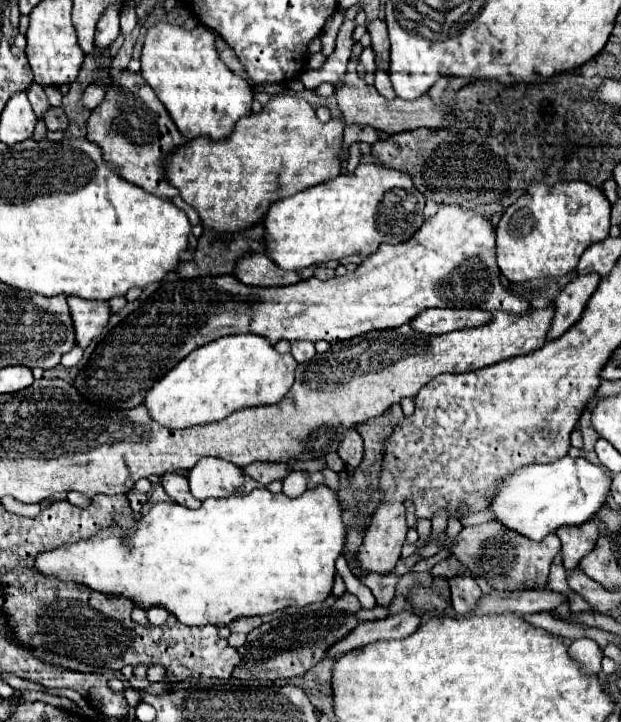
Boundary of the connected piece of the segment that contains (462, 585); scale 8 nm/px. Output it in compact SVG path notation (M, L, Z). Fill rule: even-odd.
M455 575L451 581L451 599L453 599L453 609L457 615L467 615L477 599L483 595L477 581L471 575Z

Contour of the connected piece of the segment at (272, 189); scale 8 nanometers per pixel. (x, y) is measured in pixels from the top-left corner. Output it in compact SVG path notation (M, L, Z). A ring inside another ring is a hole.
M279 95L273 97L261 113L243 117L229 139L211 143L207 137L199 137L179 147L167 159L167 179L175 185L185 203L189 203L201 217L205 227L215 231L237 231L247 229L263 219L269 205L299 193L301 189L335 179L341 173L341 149L343 149L343 121L329 119L321 123L315 109L301 97Z

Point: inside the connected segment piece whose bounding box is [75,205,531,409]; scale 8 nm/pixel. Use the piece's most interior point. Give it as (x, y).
(450, 262)

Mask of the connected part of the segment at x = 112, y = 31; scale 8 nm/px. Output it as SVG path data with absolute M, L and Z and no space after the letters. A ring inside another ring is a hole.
M117 3L109 5L103 11L103 17L97 23L97 31L95 31L95 47L97 49L105 49L109 47L117 35L119 35L119 11L121 7Z

